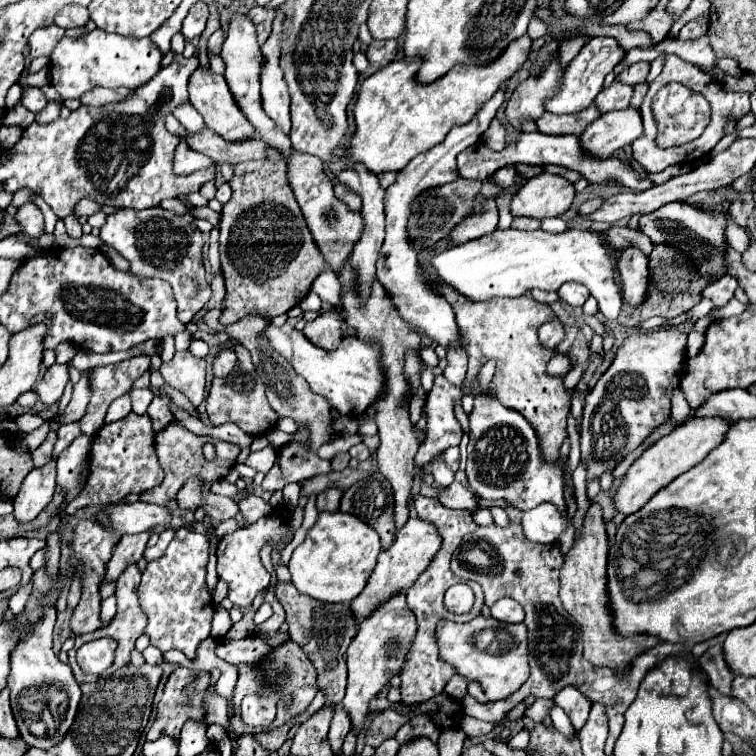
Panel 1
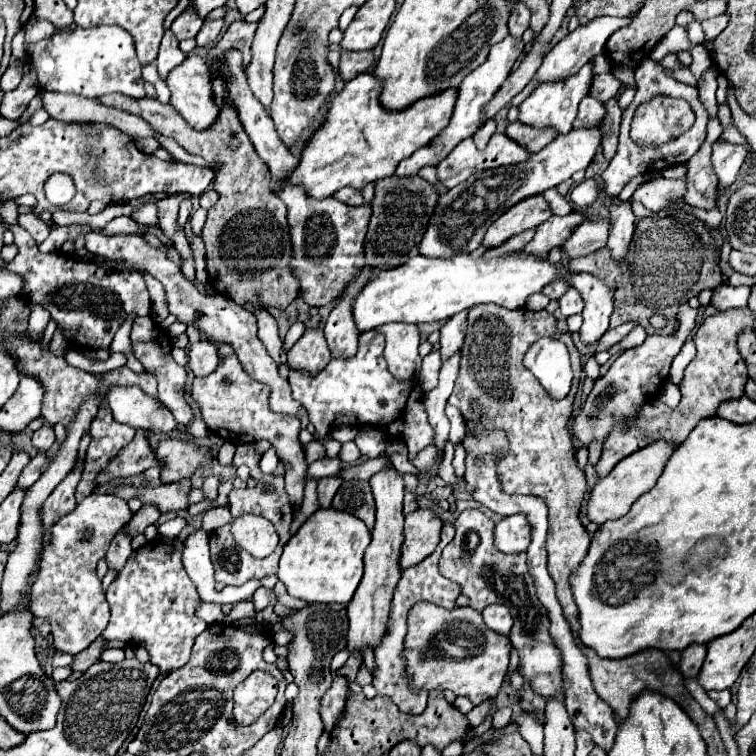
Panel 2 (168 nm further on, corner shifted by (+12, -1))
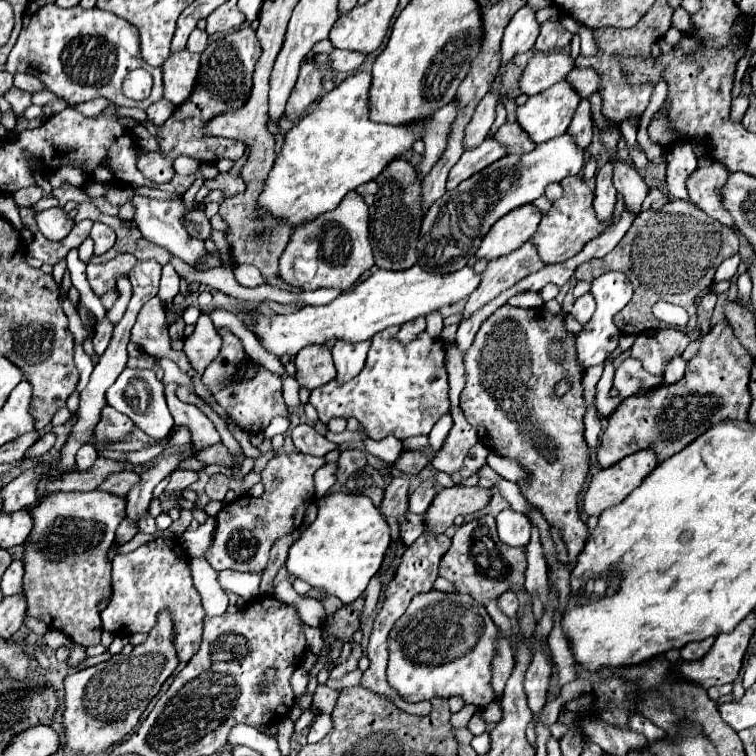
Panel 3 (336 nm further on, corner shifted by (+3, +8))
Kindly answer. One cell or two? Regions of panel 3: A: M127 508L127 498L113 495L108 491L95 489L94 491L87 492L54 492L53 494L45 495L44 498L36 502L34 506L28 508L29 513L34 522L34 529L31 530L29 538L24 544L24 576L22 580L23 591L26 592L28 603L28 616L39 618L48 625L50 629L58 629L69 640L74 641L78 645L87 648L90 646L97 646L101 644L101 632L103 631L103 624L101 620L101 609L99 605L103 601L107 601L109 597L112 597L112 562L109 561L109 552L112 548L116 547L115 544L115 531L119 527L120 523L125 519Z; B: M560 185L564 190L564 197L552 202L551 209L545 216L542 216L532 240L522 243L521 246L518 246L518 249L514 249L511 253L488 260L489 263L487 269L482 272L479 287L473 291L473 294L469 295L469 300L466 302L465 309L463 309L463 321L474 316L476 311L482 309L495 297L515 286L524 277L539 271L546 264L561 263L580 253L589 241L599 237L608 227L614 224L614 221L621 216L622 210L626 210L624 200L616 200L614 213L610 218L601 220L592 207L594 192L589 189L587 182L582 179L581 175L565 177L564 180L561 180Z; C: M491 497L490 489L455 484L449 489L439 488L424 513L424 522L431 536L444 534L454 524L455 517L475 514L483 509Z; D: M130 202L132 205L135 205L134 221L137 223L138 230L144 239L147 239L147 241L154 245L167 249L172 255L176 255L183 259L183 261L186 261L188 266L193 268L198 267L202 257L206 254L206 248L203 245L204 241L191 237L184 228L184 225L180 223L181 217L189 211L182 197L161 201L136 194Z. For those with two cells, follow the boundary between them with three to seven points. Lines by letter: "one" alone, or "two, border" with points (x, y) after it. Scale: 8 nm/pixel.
A: one
B: two, border (532, 240), (536, 252), (546, 263)
C: one
D: one

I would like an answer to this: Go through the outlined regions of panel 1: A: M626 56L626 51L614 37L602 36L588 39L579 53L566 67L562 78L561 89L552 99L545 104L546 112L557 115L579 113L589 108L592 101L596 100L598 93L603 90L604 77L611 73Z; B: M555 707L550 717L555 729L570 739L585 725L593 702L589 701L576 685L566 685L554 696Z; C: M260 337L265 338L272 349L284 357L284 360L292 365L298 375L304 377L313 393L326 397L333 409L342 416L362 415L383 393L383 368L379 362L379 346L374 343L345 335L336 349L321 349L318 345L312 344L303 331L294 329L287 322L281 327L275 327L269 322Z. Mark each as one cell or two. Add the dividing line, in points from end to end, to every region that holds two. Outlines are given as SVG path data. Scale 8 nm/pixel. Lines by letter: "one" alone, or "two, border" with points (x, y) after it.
A: one
B: two, border (555, 706), (559, 706), (564, 711), (571, 727), (576, 732)
C: one

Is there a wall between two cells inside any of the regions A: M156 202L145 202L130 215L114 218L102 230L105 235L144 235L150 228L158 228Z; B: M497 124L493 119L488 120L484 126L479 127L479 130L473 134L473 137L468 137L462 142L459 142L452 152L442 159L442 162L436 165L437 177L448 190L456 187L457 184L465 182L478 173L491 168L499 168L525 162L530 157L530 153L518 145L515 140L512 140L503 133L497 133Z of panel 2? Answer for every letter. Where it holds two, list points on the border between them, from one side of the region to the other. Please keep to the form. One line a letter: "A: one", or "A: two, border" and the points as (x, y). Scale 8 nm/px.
A: two, border (129, 217), (143, 224), (157, 223)
B: two, border (495, 131), (487, 141), (487, 144), (482, 148), (479, 148), (474, 143), (473, 137)

